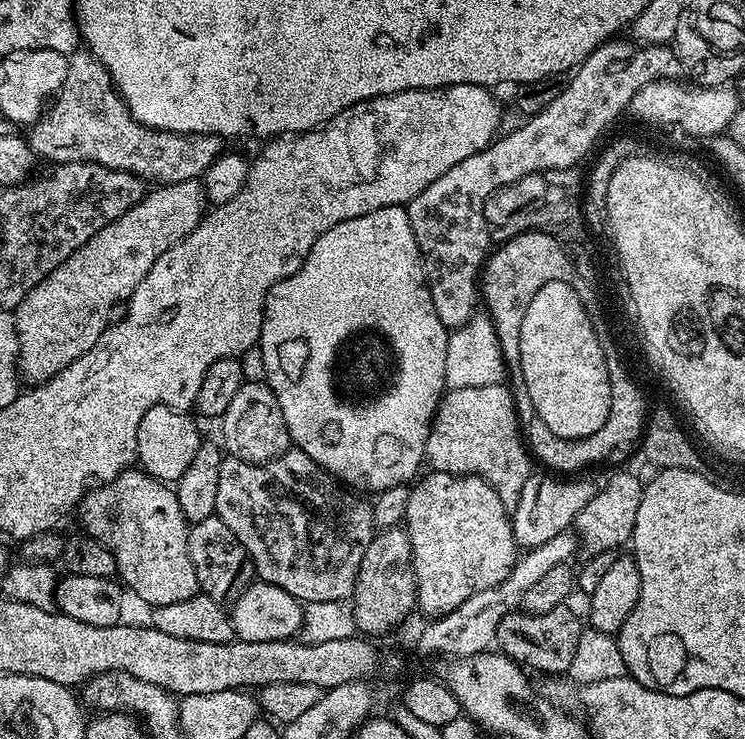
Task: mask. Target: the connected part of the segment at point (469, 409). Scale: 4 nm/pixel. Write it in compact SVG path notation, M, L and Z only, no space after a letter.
M504 384L466 386L445 391L428 425L424 458L429 469L455 476L480 476L502 498L504 507L516 507L522 486L534 475L530 455L520 431L512 393Z

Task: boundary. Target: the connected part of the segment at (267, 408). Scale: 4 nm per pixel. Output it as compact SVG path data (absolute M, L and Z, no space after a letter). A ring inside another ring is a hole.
M245 382L238 390L238 394L234 394L230 406L226 406L219 424L220 432L224 435L223 451L247 464L270 462L283 452L287 452L292 444L286 418L282 418L282 406L278 406L278 398L274 398L271 388L264 382L259 384Z

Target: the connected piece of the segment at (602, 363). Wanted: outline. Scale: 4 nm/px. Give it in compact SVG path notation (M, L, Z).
M549 278L530 298L525 317L521 326L522 378L526 382L526 394L534 402L534 410L558 438L577 440L594 434L606 422L612 405L612 379L608 376L608 357L602 350L598 334L586 314L580 293L575 287L568 285L567 279L554 280Z

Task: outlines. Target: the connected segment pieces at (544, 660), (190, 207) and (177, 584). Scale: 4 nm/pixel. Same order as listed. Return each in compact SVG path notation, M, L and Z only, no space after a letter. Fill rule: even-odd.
M561 606L554 610L546 610L546 614L534 614L523 610L506 614L506 618L498 622L495 647L510 657L514 663L533 673L534 671L567 673L570 662L574 662L574 653L582 631L582 620L580 624L579 618L570 609L571 607Z
M199 179L187 180L186 182L174 182L173 184L162 184L145 191L144 196L126 214L122 214L114 222L102 226L90 242L78 246L62 266L58 266L14 310L16 322L16 338L20 347L18 357L18 372L25 385L35 386L45 384L54 374L58 374L70 362L82 358L90 346L102 338L102 334L110 327L108 315L110 306L127 302L134 294L138 282L150 274L150 266L170 250L182 238L186 238L200 224L206 215L206 197L204 186Z
M133 466L119 472L114 479L99 486L93 486L84 493L78 505L80 524L87 535L93 536L110 554L114 554L119 579L126 585L127 591L145 600L148 606L166 606L170 602L186 602L186 598L200 592L198 577L190 560L187 549L187 536L190 527L188 520L178 506L175 491L165 481L155 480L147 472Z

